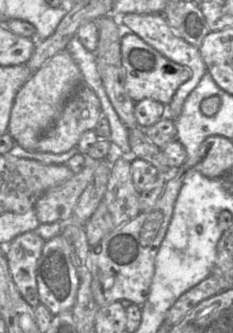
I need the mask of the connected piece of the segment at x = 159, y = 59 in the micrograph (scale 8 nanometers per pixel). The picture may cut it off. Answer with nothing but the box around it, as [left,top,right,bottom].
[121,32,192,106]

